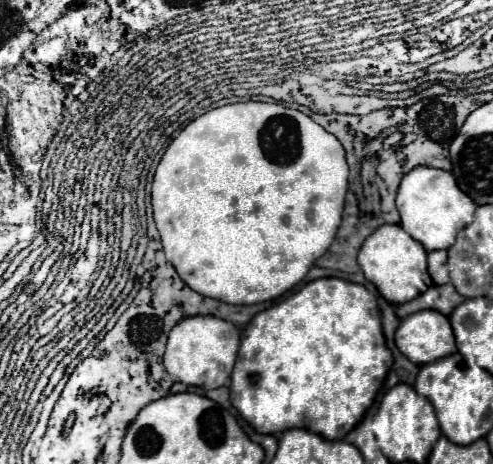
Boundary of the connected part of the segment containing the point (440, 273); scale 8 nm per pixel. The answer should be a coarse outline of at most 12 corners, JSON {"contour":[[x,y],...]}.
{"contour":[[447,251],[429,253],[435,285],[449,283]]}

